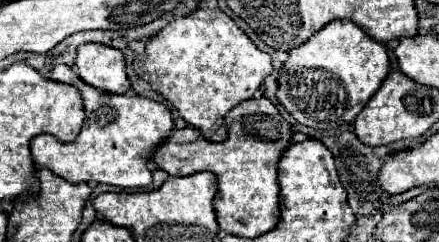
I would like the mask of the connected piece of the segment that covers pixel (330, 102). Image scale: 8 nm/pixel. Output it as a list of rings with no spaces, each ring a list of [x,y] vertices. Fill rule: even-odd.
[[[336,19],[318,33],[314,33],[304,45],[288,53],[288,61],[280,69],[278,77],[278,101],[298,123],[306,127],[336,129],[340,125],[354,123],[356,115],[364,109],[368,99],[378,91],[380,83],[386,79],[388,73],[390,73],[390,61],[386,55],[386,47],[376,39],[368,37],[350,19]]]

